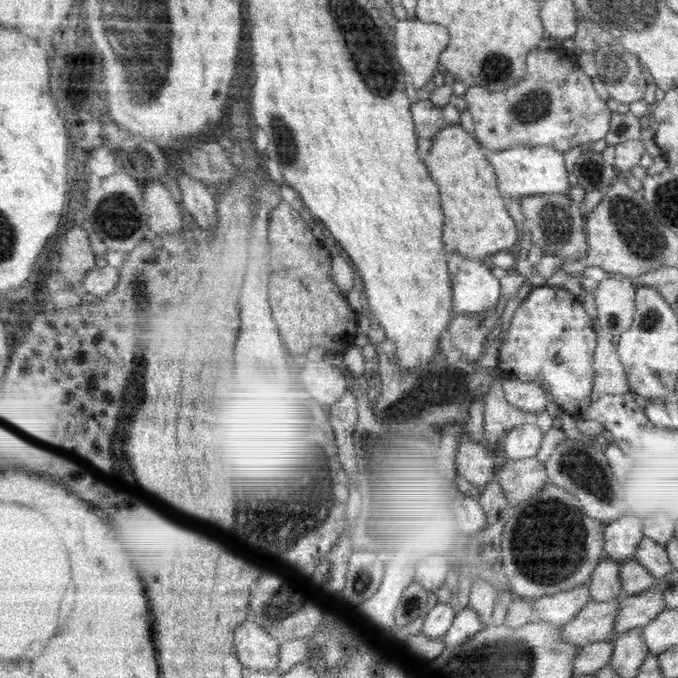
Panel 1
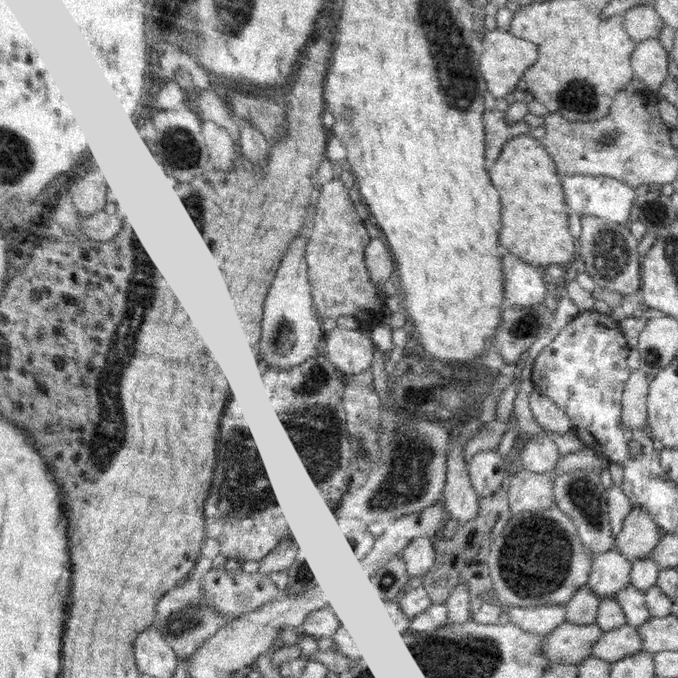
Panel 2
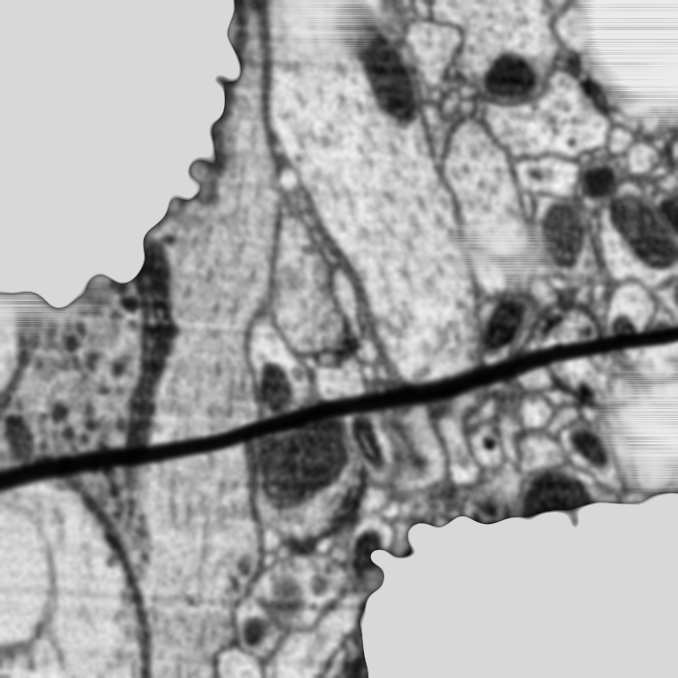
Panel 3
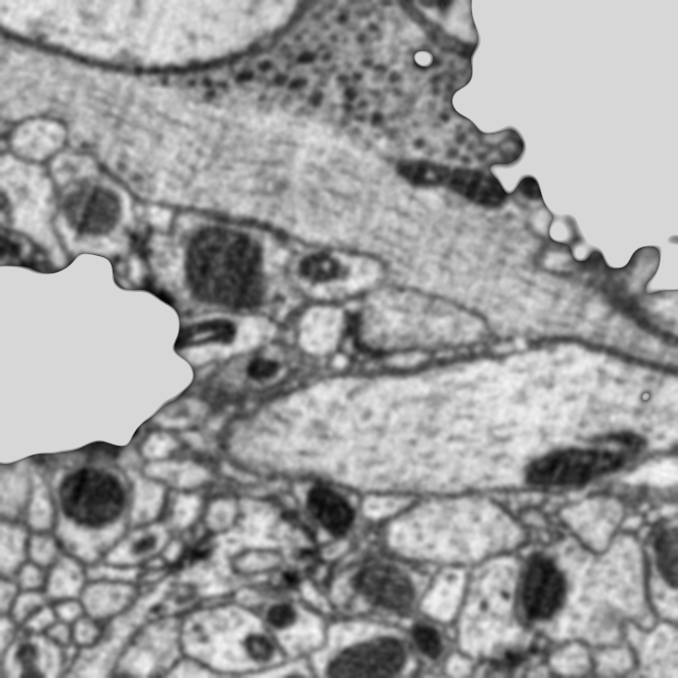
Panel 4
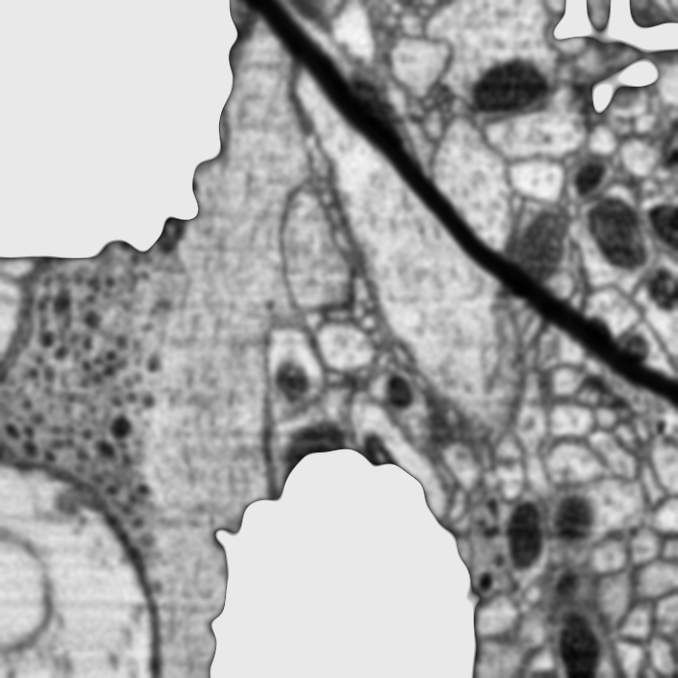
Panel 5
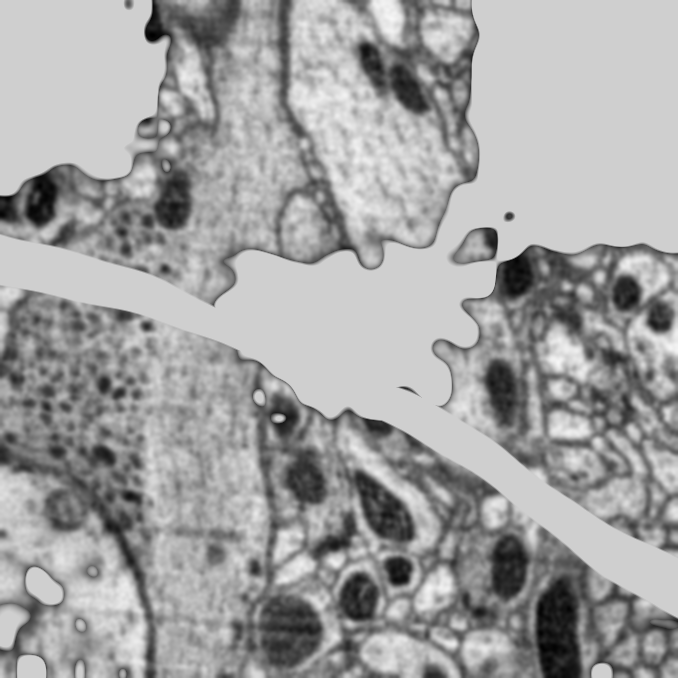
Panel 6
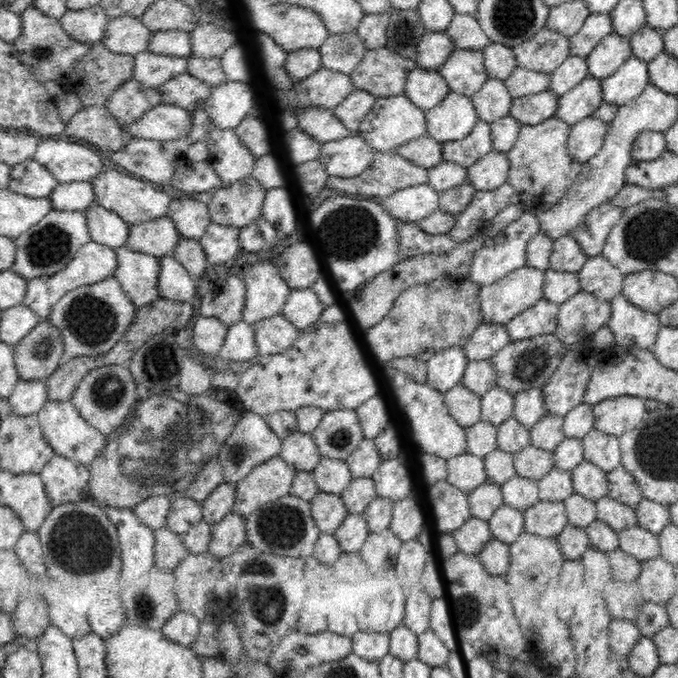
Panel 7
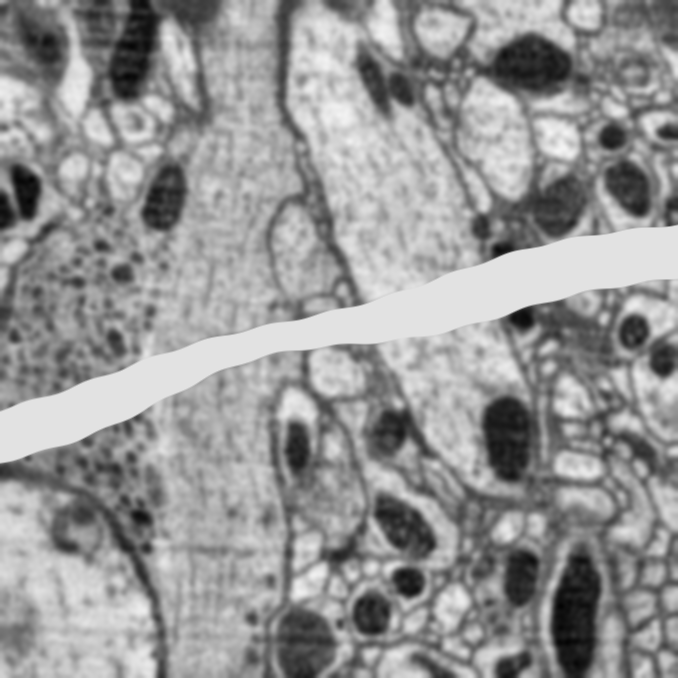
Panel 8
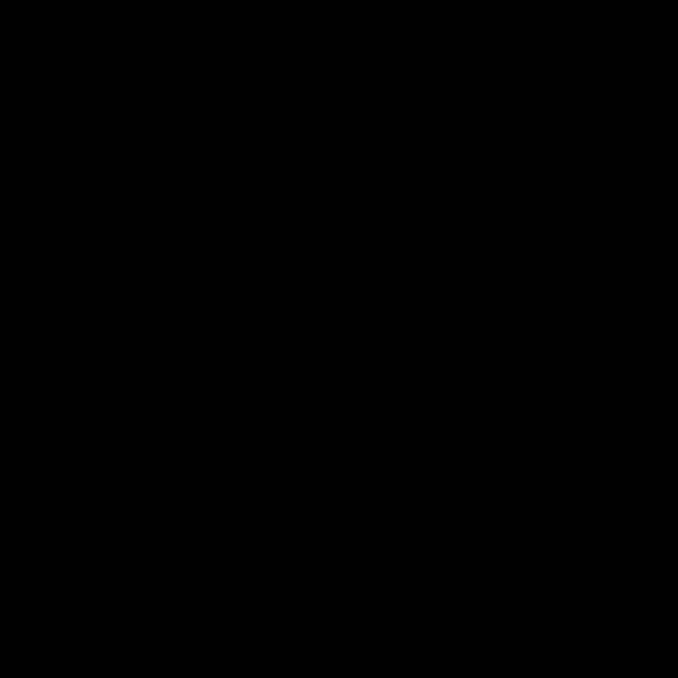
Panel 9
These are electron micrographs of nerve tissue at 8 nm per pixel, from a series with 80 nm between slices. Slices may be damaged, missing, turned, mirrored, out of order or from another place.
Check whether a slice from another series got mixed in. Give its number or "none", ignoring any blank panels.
7

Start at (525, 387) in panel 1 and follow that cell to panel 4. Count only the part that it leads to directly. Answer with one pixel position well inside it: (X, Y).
(221, 512)

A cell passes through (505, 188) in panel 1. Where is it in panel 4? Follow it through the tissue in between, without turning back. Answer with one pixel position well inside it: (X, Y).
(442, 604)

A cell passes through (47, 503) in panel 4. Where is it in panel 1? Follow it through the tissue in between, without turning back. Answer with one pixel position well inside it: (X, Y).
(561, 610)

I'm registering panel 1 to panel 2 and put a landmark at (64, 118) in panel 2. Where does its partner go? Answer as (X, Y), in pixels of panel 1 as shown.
(31, 183)

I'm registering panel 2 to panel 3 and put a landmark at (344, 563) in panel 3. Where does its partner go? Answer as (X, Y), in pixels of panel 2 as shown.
(276, 584)

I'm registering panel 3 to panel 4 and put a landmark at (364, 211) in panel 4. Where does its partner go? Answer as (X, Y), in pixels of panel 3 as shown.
(213, 372)

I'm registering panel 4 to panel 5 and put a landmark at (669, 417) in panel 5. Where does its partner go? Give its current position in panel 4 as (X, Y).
(152, 608)

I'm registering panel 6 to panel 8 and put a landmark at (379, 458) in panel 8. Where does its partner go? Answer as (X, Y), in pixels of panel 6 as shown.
(367, 450)

